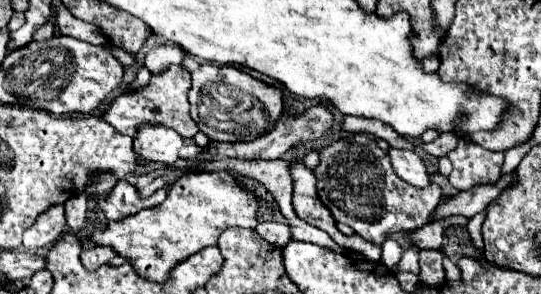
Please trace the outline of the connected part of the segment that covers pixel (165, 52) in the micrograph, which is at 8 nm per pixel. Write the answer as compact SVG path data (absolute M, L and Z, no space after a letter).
M159 46L147 52L145 68L149 68L149 72L153 74L161 72L169 64L181 64L181 60L183 60L183 50L179 46Z

